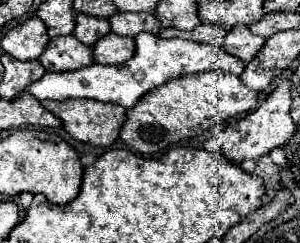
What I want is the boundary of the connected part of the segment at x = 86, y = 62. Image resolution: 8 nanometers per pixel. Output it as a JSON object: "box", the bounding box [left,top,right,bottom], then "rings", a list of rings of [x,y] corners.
{"box":[39,34,95,72],"rings":[[[69,34],[53,38],[39,62],[47,72],[71,72],[95,64],[95,58],[93,48],[81,44],[73,34]]]}

